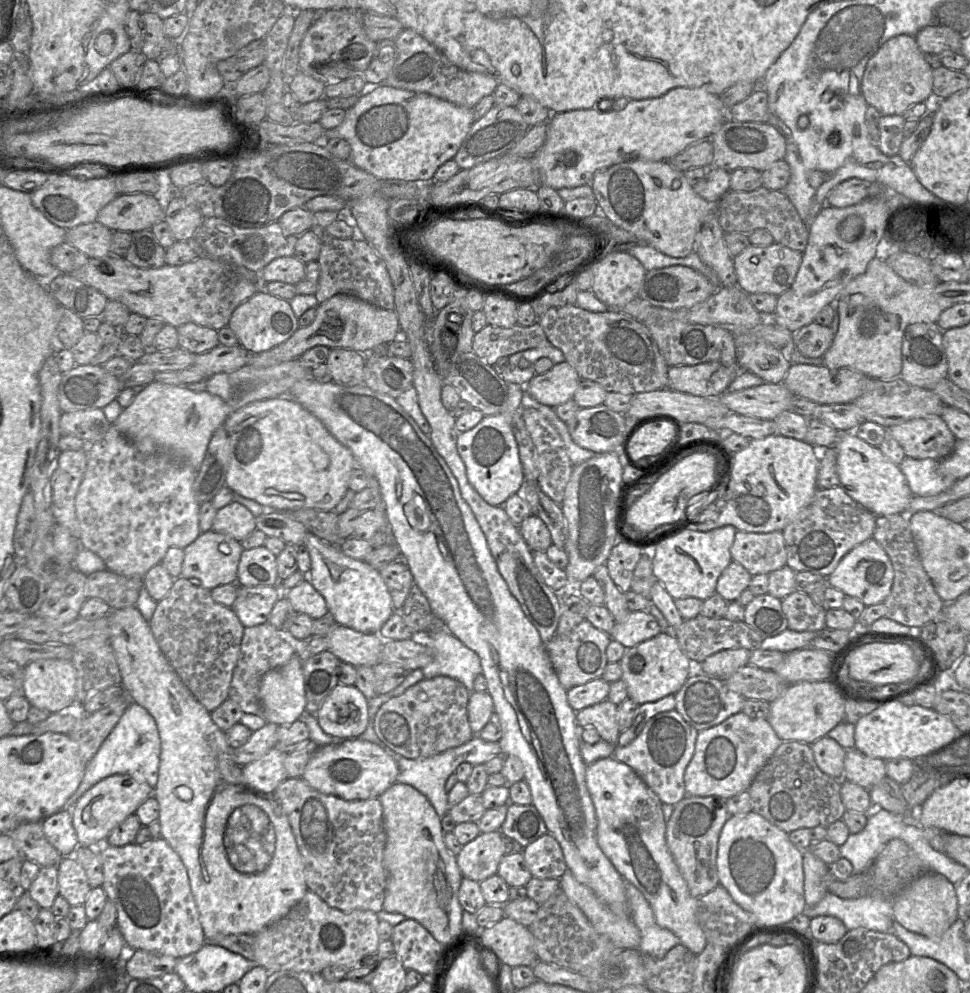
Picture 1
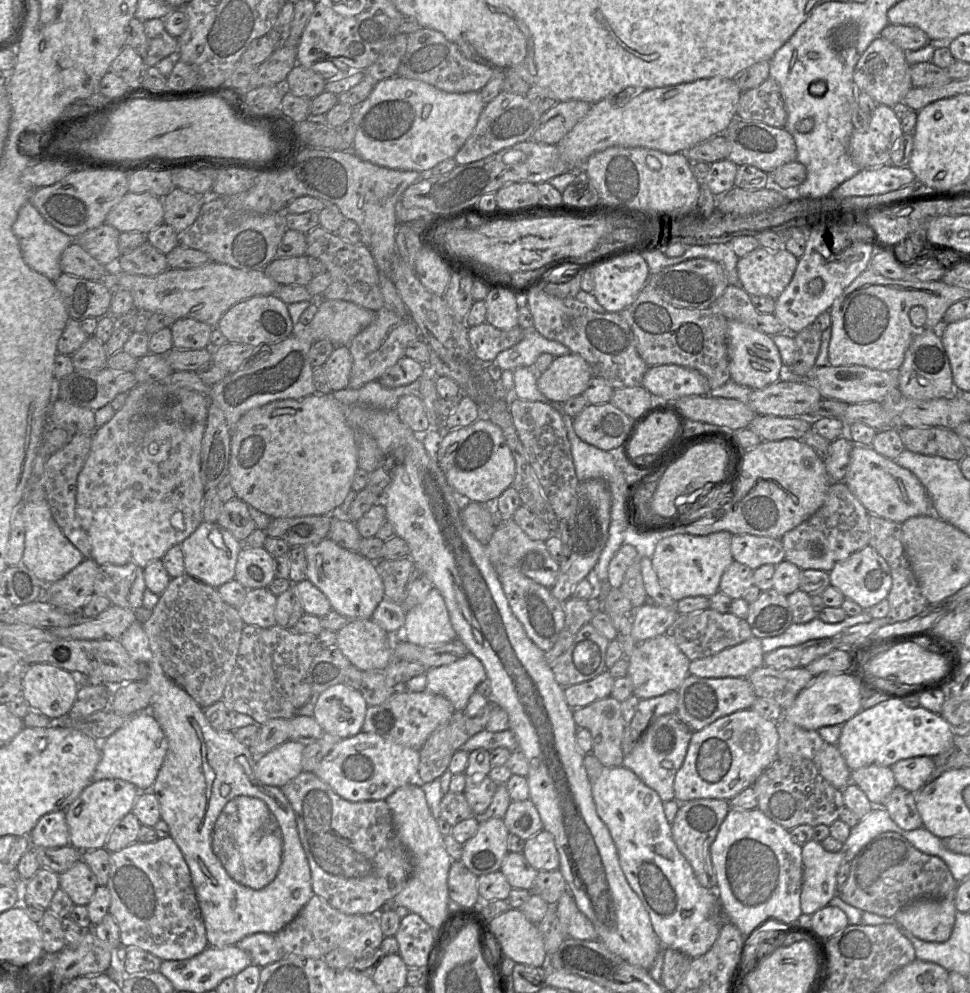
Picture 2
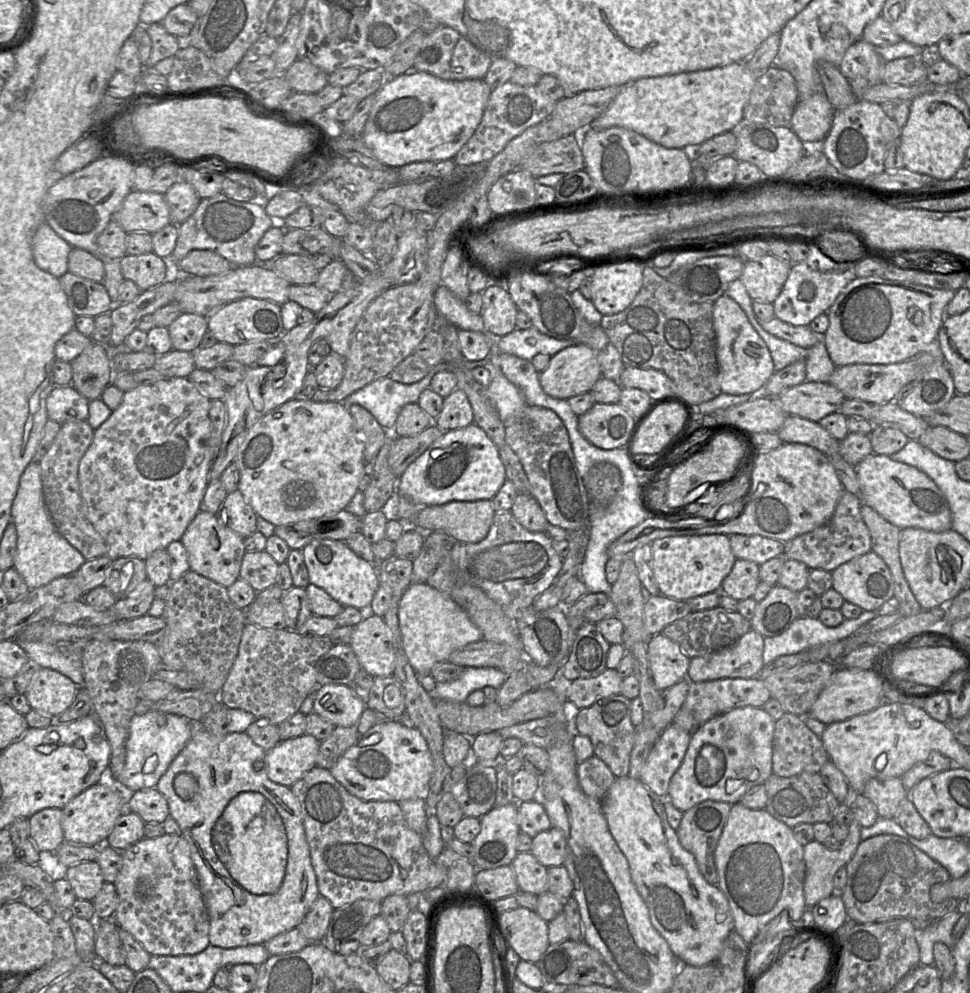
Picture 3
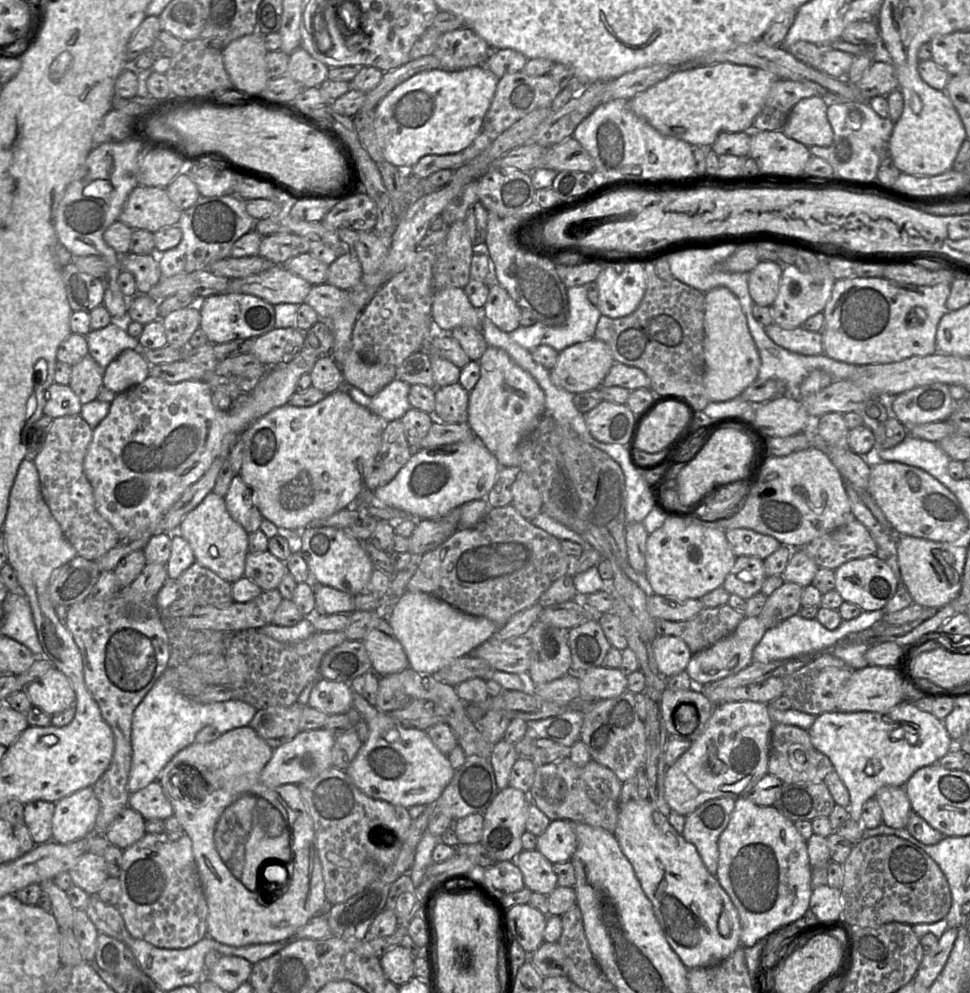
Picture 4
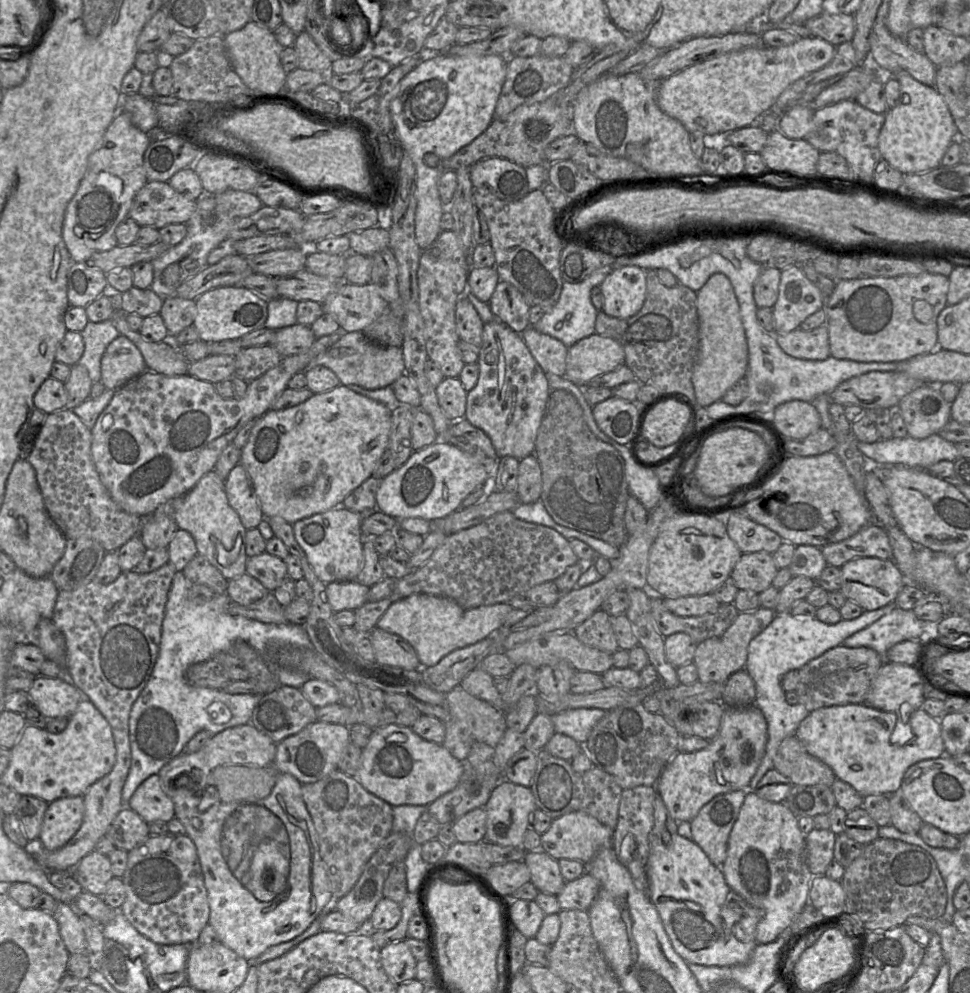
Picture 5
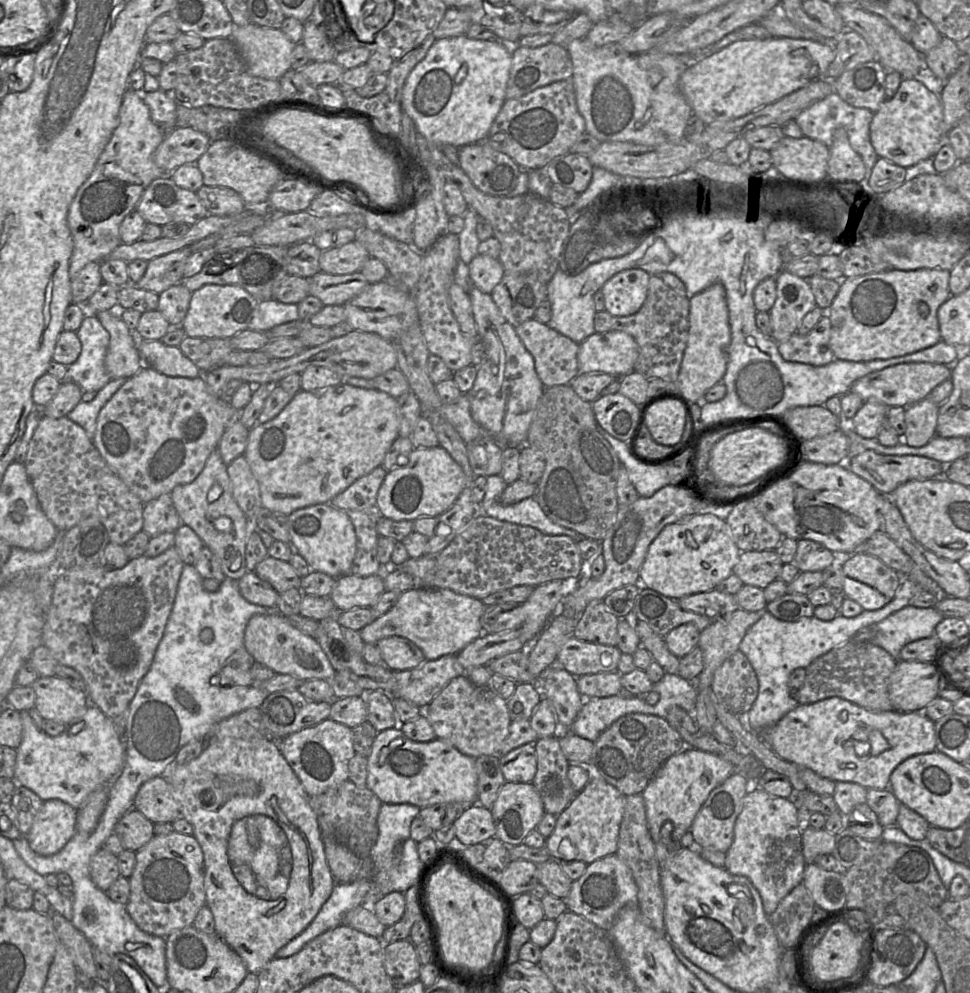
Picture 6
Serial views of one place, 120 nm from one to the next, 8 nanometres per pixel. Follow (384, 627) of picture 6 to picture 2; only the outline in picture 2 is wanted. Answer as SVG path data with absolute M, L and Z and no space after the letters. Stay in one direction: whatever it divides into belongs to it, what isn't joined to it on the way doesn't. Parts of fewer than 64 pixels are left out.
M433 587L422 603L406 611L402 637L419 646L457 639L444 598L438 589Z

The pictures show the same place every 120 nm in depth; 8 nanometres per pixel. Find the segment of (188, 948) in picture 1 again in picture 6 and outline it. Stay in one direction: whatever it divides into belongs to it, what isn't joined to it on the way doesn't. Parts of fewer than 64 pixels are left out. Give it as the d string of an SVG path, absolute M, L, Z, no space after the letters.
M175 831L167 835L154 835L135 854L135 867L129 877L130 896L125 906L137 926L148 934L167 937L175 930L193 925L197 913L206 905L204 857L196 838L193 835L185 835Z

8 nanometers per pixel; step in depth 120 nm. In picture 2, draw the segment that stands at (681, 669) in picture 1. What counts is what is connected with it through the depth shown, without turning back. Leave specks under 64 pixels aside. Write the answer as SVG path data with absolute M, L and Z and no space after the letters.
M666 634L639 643L627 660L627 675L633 683L633 695L639 700L661 696L670 691L677 691L689 675L691 661Z

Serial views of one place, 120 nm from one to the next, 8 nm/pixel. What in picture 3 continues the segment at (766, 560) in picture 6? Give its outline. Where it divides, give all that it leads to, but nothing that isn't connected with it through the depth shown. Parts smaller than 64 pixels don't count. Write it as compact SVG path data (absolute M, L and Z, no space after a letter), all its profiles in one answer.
M736 559L730 573L722 581L720 591L737 601L751 598L755 593L760 565L743 559Z

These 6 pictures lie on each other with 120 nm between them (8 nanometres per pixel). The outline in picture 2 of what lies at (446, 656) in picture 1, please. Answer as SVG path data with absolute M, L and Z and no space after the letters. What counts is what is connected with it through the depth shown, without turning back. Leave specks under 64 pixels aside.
M472 653L426 672L426 691L446 697L456 711L464 710L477 686L487 679L483 663Z

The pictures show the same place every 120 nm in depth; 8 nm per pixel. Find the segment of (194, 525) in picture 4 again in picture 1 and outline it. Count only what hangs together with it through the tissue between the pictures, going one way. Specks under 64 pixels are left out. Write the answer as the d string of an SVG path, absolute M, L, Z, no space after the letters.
M209 530L202 532L198 538L184 549L180 577L192 581L196 586L212 590L217 586L237 582L238 564L243 552L242 545L229 535Z

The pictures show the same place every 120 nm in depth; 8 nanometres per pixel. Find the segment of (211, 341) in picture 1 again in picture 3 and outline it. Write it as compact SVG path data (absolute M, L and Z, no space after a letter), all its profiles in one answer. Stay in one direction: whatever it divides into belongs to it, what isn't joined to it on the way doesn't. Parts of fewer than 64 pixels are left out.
M180 314L168 327L172 349L193 352L198 349L208 330L207 317L193 314Z

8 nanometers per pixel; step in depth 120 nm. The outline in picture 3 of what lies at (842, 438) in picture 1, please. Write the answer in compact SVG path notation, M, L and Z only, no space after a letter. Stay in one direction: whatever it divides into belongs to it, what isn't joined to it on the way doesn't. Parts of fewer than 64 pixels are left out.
M872 453L855 467L860 483L860 500L900 529L914 527L942 532L951 529L948 502L924 472L914 466L892 460L887 455Z

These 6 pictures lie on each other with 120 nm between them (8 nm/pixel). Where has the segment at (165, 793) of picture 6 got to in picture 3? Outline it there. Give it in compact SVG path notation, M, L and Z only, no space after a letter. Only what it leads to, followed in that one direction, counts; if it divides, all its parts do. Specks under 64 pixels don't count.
M155 788L126 795L126 809L136 813L145 823L161 823L170 816L164 796Z

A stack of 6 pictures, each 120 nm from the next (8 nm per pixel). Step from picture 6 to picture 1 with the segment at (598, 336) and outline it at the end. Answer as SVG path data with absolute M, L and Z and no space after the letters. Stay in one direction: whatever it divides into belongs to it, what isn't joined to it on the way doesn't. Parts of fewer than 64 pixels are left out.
M563 361L543 374L536 374L524 387L539 403L555 408L573 399L580 381L577 371Z

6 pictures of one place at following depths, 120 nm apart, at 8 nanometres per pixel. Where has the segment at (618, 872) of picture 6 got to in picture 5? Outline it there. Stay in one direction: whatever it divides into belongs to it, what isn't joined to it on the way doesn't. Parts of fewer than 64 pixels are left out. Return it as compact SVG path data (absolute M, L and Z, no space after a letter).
M585 872L565 883L557 895L561 910L589 910L600 889L600 882Z

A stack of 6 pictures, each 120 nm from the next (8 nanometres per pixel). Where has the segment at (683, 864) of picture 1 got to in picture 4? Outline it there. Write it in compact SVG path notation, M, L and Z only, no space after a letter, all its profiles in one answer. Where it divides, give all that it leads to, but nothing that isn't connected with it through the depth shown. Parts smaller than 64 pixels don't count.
M732 798L708 800L685 819L682 836L696 847L707 870L714 876L719 860L718 839L730 821L735 802Z

